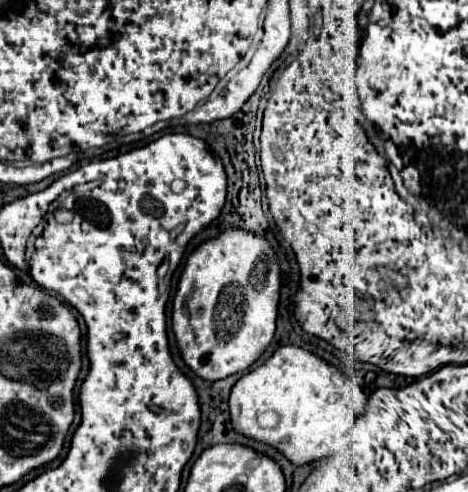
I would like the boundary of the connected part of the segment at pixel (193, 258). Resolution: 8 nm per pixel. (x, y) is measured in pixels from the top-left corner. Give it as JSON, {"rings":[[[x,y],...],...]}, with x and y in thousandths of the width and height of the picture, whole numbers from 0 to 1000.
{"rings":[[[498,459],[468,480],[429,492],[400,520],[370,610],[370,675],[395,740],[438,772],[472,772],[502,756],[519,756],[558,724],[588,679],[596,593],[600,541],[588,504],[566,476]]]}

